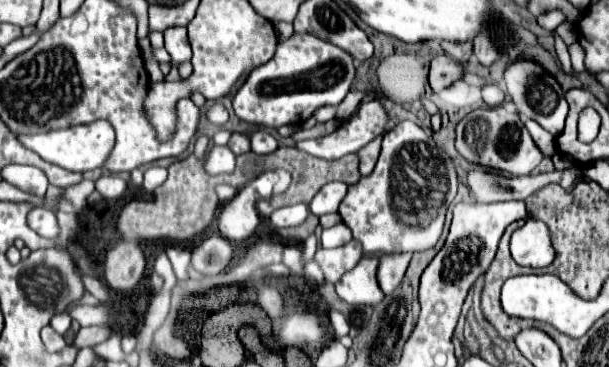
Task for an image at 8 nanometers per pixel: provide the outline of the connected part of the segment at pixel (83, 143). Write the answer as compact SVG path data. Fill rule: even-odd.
M97 120L91 124L81 124L81 126L71 126L65 130L51 130L47 134L23 134L17 136L27 148L37 152L43 160L53 162L65 170L71 172L85 172L93 168L103 168L105 160L109 158L109 152L113 150L115 144L115 130L109 122Z

